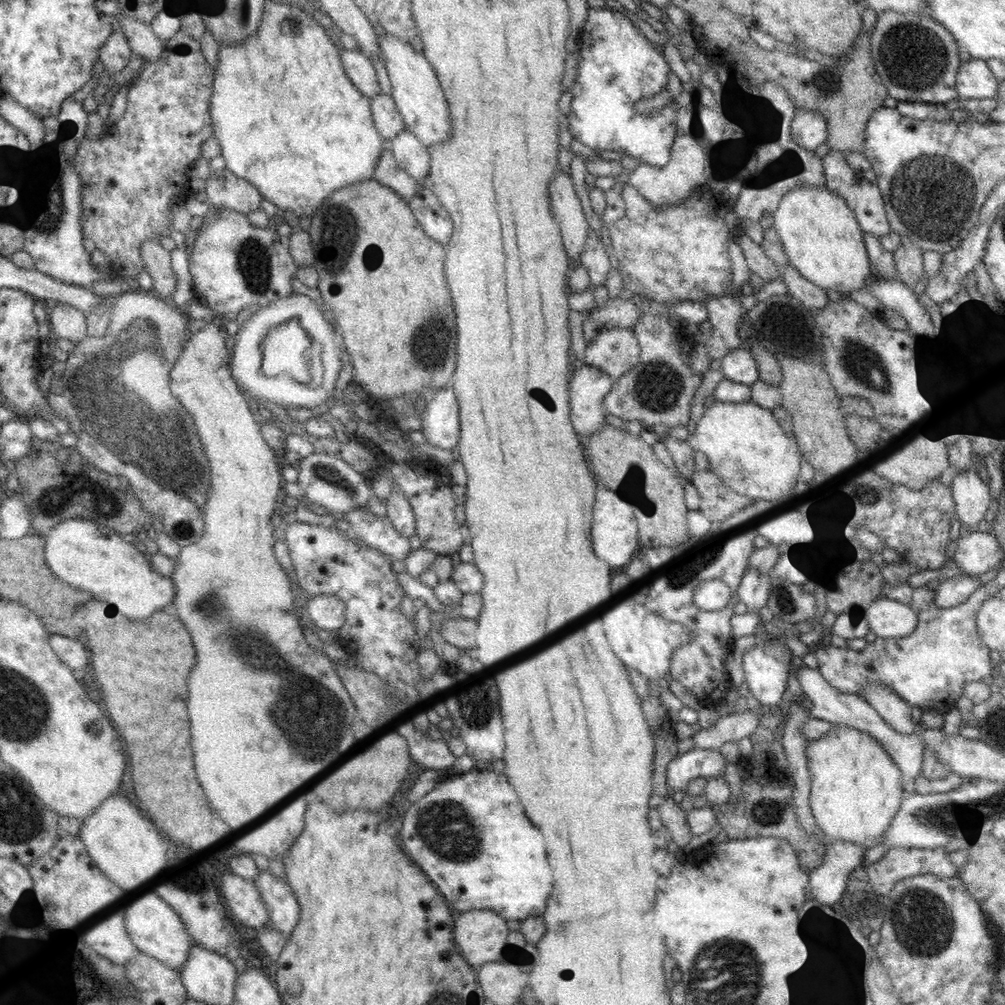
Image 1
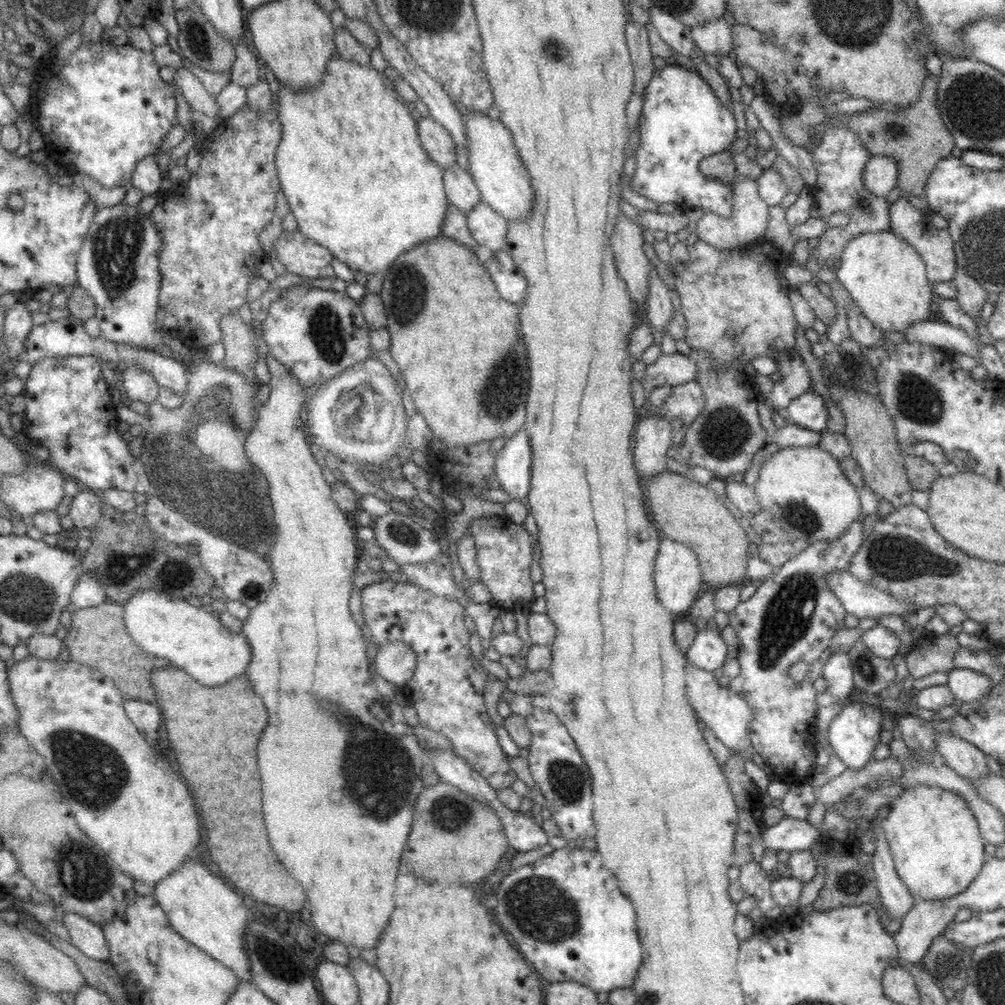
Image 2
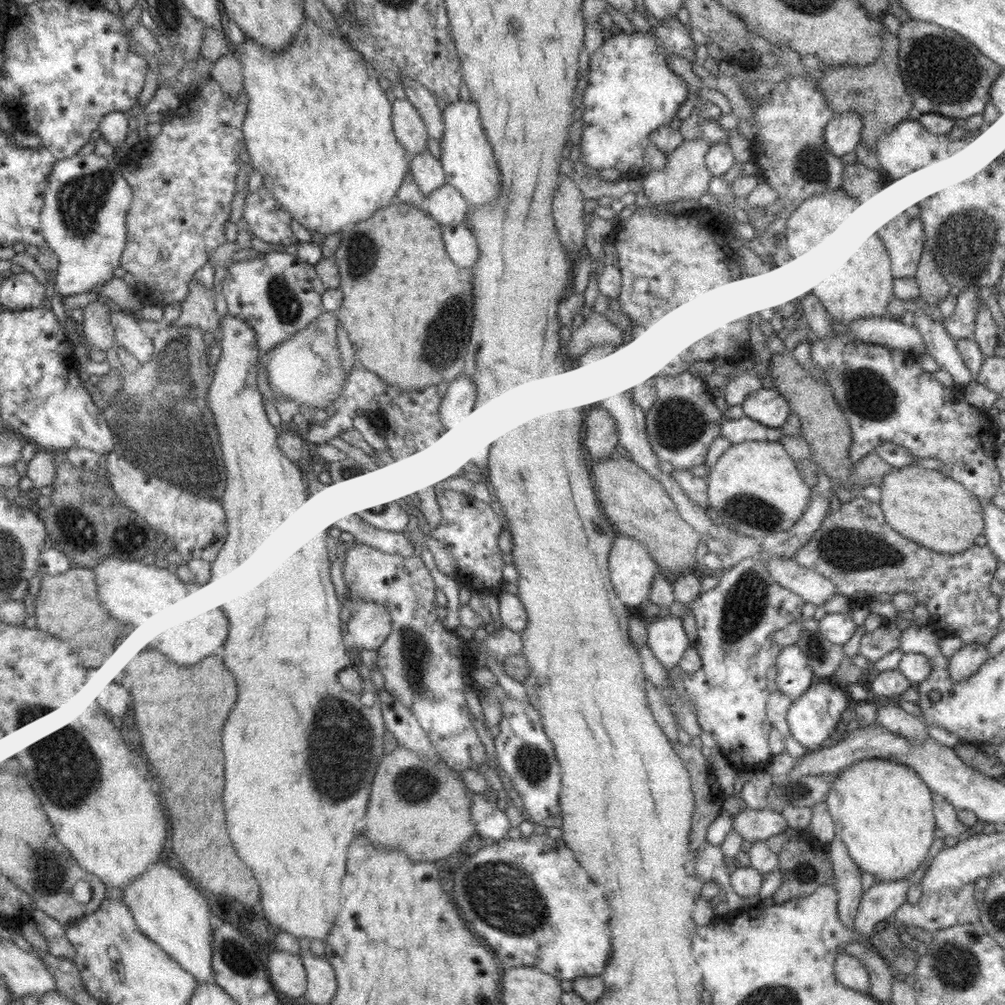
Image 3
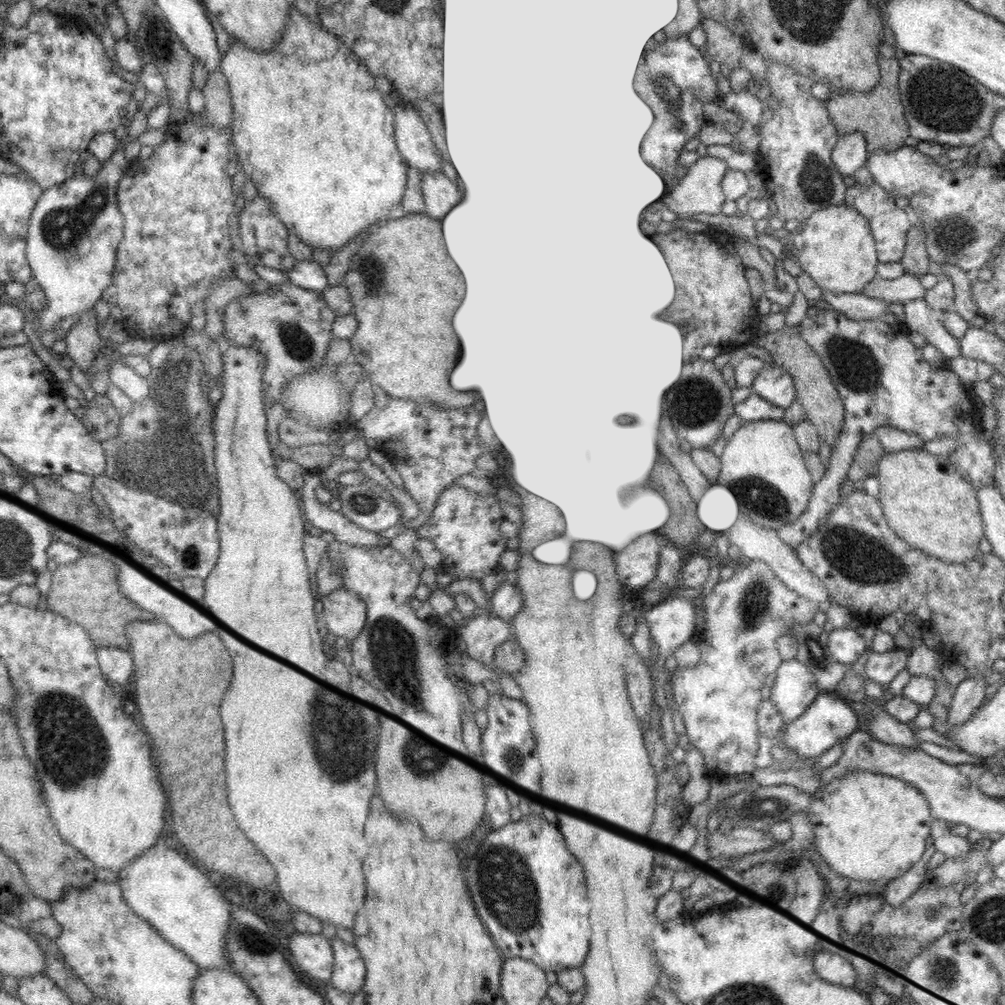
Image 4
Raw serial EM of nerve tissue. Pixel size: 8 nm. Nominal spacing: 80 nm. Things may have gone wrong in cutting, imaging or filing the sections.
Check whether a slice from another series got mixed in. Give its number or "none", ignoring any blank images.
none

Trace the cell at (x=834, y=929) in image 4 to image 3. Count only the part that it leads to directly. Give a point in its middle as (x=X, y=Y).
(x=848, y=877)

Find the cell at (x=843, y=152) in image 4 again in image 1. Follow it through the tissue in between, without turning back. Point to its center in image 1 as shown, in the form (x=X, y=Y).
(x=808, y=130)

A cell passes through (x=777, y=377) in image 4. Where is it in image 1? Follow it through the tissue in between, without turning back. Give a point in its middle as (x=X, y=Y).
(x=739, y=366)

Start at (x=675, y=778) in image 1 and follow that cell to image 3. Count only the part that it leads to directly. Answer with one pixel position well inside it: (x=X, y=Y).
(x=755, y=825)

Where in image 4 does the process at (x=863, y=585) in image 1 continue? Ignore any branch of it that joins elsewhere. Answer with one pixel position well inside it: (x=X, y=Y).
(x=881, y=668)

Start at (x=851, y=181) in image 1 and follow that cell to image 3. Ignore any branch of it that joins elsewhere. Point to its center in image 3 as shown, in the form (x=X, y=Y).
(x=904, y=239)

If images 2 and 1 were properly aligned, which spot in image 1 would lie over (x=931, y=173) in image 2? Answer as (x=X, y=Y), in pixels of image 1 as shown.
(x=866, y=122)

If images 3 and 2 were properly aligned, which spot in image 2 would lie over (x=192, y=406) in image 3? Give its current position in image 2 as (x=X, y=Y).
(x=238, y=453)

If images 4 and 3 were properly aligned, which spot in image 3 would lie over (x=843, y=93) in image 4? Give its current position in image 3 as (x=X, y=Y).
(x=842, y=62)

